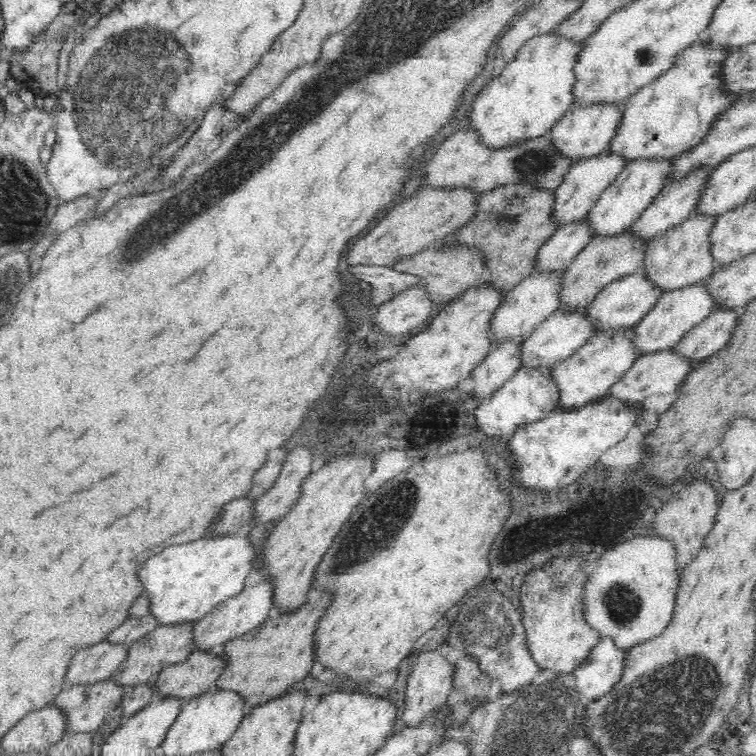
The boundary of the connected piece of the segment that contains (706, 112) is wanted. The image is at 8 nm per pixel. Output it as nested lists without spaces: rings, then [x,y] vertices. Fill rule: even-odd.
[[[699,43],[680,52],[670,70],[625,102],[605,152],[630,163],[670,158],[699,143],[715,116],[738,98],[735,94],[723,94],[719,88],[717,72],[728,53]]]

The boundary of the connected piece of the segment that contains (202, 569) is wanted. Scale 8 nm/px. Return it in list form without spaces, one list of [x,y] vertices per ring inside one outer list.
[[[232,535],[218,536],[218,538],[202,538],[202,540],[196,540],[196,542],[190,542],[190,544],[182,544],[182,546],[170,546],[166,550],[162,550],[160,554],[140,562],[138,570],[136,570],[136,576],[138,576],[138,582],[143,588],[146,598],[148,598],[148,612],[150,612],[151,618],[159,625],[174,625],[182,624],[182,622],[195,622],[198,619],[204,618],[213,608],[216,608],[218,604],[236,596],[243,588],[244,581],[250,572],[250,567],[253,562],[251,560],[255,557],[254,544],[248,539],[248,536],[235,537]]]

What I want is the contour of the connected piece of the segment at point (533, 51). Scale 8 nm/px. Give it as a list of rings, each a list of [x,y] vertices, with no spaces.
[[[555,32],[526,40],[516,52],[514,61],[504,66],[500,74],[488,80],[472,104],[468,120],[470,128],[478,134],[478,140],[489,150],[502,150],[548,135],[549,130],[572,109],[571,88],[575,79],[573,64],[580,47],[581,42],[560,39]]]

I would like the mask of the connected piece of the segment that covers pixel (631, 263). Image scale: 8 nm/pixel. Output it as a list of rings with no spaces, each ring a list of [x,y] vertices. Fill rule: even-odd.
[[[626,232],[613,238],[592,239],[559,276],[558,309],[561,312],[583,312],[607,284],[628,273],[639,272],[646,248],[648,244],[638,243]]]

